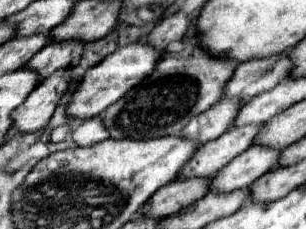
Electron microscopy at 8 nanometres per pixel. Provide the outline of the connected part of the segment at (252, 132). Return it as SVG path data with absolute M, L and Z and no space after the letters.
M247 124L247 126L235 126L229 128L227 134L205 142L199 152L195 152L195 158L191 158L191 164L183 168L179 178L185 176L215 176L223 166L227 166L235 156L243 154L247 148L253 146L253 140L259 136L265 124Z

